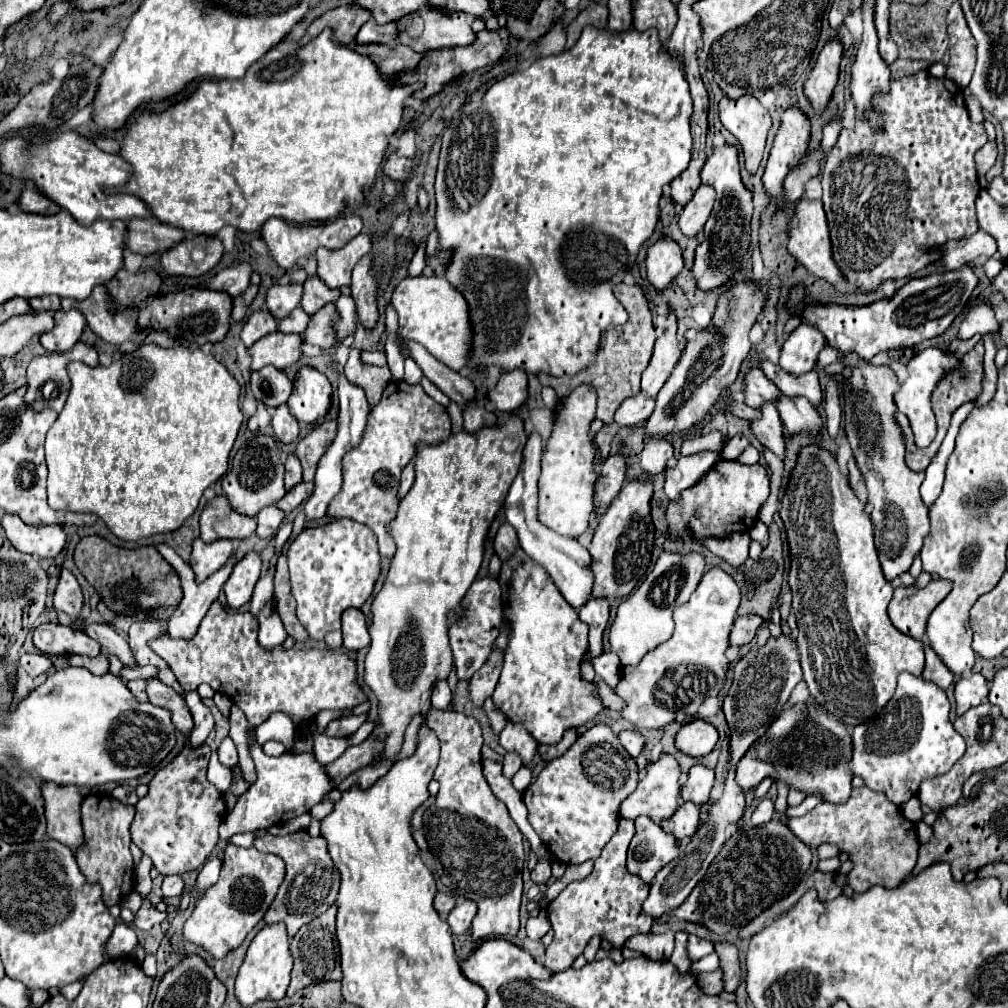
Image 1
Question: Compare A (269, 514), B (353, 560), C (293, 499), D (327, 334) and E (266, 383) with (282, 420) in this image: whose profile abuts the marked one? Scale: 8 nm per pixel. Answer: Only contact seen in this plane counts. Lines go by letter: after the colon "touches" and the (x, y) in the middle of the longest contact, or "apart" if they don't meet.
A: apart
B: apart
C: apart
D: apart
E: touches (279, 406)

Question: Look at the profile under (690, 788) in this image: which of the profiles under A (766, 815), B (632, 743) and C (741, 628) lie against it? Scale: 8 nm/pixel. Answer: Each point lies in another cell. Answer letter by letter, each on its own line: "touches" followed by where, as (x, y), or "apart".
A: apart
B: apart
C: apart

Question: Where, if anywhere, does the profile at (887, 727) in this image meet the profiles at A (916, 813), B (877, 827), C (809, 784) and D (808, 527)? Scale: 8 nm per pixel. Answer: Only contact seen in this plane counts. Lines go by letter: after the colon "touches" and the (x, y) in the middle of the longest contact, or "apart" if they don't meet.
A: touches (908, 800)
B: touches (882, 794)
C: touches (851, 753)
D: touches (890, 698)

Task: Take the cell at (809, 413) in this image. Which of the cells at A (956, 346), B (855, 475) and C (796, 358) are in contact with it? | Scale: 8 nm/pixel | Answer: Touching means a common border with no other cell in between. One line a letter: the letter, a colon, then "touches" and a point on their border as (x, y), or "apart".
A: apart
B: apart
C: apart

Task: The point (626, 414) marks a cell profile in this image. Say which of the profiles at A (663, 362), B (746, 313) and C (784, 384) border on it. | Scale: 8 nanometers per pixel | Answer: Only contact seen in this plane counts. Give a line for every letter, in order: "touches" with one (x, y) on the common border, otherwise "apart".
A: touches (647, 395)
B: touches (651, 413)
C: apart

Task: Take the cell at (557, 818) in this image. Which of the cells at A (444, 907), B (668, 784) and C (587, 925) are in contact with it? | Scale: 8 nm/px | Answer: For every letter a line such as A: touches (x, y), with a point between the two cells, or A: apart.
A: apart
B: touches (625, 798)
C: touches (609, 839)

